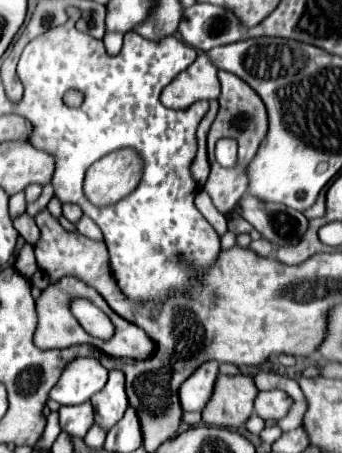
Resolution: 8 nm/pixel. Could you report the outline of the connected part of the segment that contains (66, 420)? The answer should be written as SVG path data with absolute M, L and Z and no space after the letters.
M91 403L73 405L73 407L61 407L59 409L59 423L61 431L65 431L71 437L85 437L87 431L93 425L93 407Z

